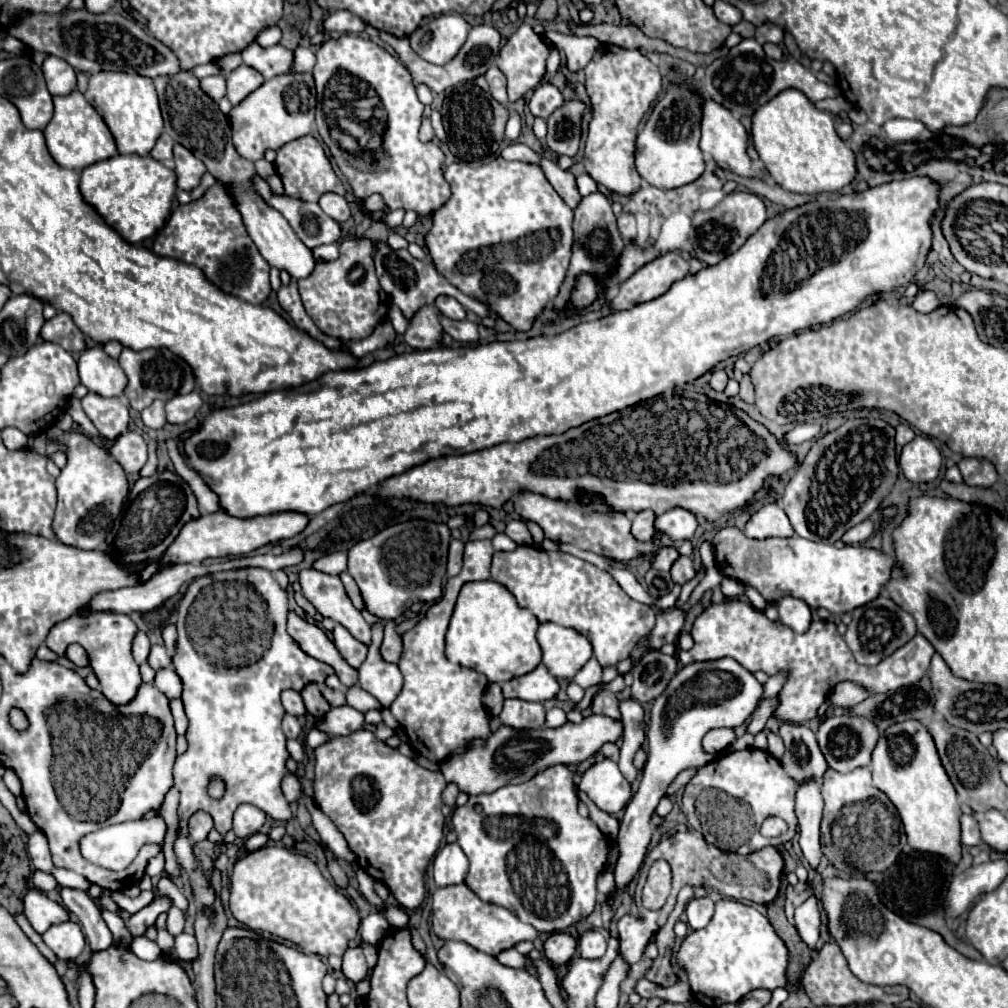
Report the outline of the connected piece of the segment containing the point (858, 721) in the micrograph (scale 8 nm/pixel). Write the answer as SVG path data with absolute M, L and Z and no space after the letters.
M834 716L826 718L818 728L818 744L822 748L822 754L826 756L826 762L836 772L852 772L858 766L870 764L870 754L878 742L878 730L870 720L862 720L860 716Z

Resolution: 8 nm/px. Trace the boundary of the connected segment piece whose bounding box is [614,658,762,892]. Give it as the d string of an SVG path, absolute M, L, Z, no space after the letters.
M720 658L708 662L692 662L682 666L676 676L670 680L668 688L658 696L650 710L648 724L648 762L644 768L644 776L638 792L632 796L624 810L624 818L620 822L620 834L616 838L620 848L620 858L614 870L618 880L618 892L628 886L634 874L640 870L646 846L650 844L652 826L650 818L660 802L666 796L668 784L682 772L690 768L706 766L714 760L712 754L704 752L702 738L712 728L724 726L740 726L754 712L758 700L762 696L762 684L734 658Z

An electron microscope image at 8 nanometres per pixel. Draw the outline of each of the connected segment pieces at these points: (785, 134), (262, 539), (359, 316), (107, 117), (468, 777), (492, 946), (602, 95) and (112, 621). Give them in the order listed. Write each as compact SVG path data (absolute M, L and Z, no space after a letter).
M794 88L780 92L754 114L752 142L770 178L788 192L836 192L856 178L856 156L848 148L848 142L836 134L834 115L814 108L814 104Z
M214 512L202 514L198 520L192 520L182 528L174 544L166 550L166 564L184 564L184 562L202 562L204 558L224 558L224 556L238 556L248 554L260 546L276 544L284 538L292 538L300 534L310 522L308 514L302 512L276 512L268 516L256 518L236 518L228 512Z
M348 238L344 242L340 242L340 256L334 262L318 262L316 270L304 278L298 280L298 292L302 298L302 304L306 308L306 314L314 320L314 324L328 336L340 338L340 340L358 340L358 338L366 338L372 334L372 330L376 328L376 324L380 320L386 318L388 314L388 298L382 292L380 284L378 284L378 276L374 270L374 254L376 244L368 238Z
M96 72L90 76L84 96L108 124L120 154L150 154L164 126L154 82L150 78L126 72Z
M592 714L580 724L566 722L560 728L538 728L538 730L514 730L500 726L498 732L490 736L486 748L470 748L466 756L458 760L446 760L440 764L440 772L448 782L454 782L462 792L470 796L490 794L506 784L522 784L554 764L580 764L588 756L596 754L602 744L616 742L624 732L622 720L610 716Z
M466 884L438 888L432 894L432 930L442 940L460 940L490 956L496 956L522 940L534 940L538 936L530 924L518 920L518 916L510 910L482 902Z
M600 44L586 72L586 92L592 104L592 120L588 128L586 140L586 156L584 166L586 172L610 192L616 194L632 194L640 188L640 174L634 166L634 142L636 128L650 108L652 100L656 100L660 86L658 68L638 50L626 50L612 44Z
M96 612L90 616L70 616L62 622L58 622L48 638L46 646L56 652L60 658L66 656L66 648L72 643L81 644L89 656L89 663L101 685L101 692L114 704L124 706L130 704L142 684L140 668L132 658L132 640L136 636L138 628L126 614L114 614L114 612Z

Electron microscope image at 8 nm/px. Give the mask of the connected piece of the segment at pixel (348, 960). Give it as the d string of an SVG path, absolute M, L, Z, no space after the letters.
M356 946L356 948L348 948L342 956L342 972L348 980L352 982L360 982L366 974L368 974L368 966L366 966L366 960L364 960L364 952L362 952L362 946Z

